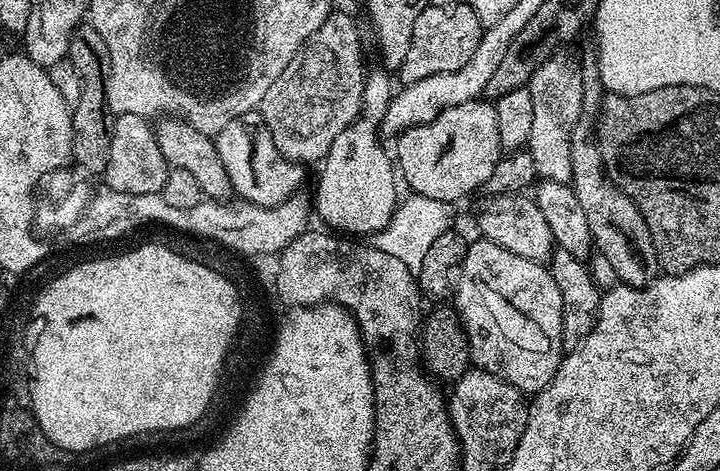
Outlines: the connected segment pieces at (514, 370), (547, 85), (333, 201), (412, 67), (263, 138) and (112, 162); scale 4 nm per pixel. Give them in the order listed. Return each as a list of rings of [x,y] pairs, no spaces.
[[[477,239],[469,243],[464,255],[462,274],[454,297],[454,307],[468,335],[472,364],[516,387],[523,394],[541,392],[554,378],[562,359],[562,294],[551,271],[543,263],[519,257],[494,241]]]
[[[557,54],[542,62],[542,66],[534,70],[527,85],[530,98],[534,101],[534,123],[530,126],[530,138],[526,150],[534,158],[536,175],[540,180],[567,184],[572,178],[570,146],[572,131],[581,115],[584,83],[580,73],[581,61],[564,55]]]
[[[377,66],[376,69],[369,69],[364,78],[363,86],[363,102],[361,107],[361,114],[354,123],[342,130],[334,138],[331,143],[331,148],[325,156],[321,167],[320,178],[316,186],[316,200],[314,196],[314,210],[327,223],[327,227],[335,231],[349,234],[352,236],[359,236],[358,234],[373,235],[378,233],[386,227],[390,218],[393,216],[398,203],[398,195],[396,196],[396,168],[391,158],[391,155],[384,150],[380,144],[379,125],[380,121],[384,119],[384,114],[389,108],[389,103],[392,101],[394,95],[394,87],[389,78],[391,76],[387,69]]]
[[[462,2],[421,7],[414,18],[414,34],[410,37],[410,47],[398,69],[398,76],[401,76],[404,84],[413,84],[422,82],[422,78],[434,78],[434,74],[450,74],[450,70],[462,70],[462,66],[470,62],[474,50],[478,50],[485,29],[478,14],[474,14],[474,10]]]
[[[253,110],[241,119],[226,122],[226,126],[222,126],[222,130],[215,133],[214,139],[218,158],[222,160],[222,166],[226,168],[226,175],[230,177],[230,186],[233,193],[239,199],[269,208],[286,202],[290,197],[301,191],[300,183],[304,180],[305,165],[298,164],[294,160],[287,160],[278,150],[278,146],[274,146],[274,138],[270,138],[270,130],[260,116],[259,111]]]
[[[122,114],[115,117],[110,124],[112,137],[110,138],[110,158],[106,162],[106,170],[102,174],[102,180],[108,183],[107,187],[114,192],[122,194],[154,194],[162,190],[168,173],[166,158],[162,158],[162,150],[158,150],[158,138],[156,129],[145,117],[138,114]]]

